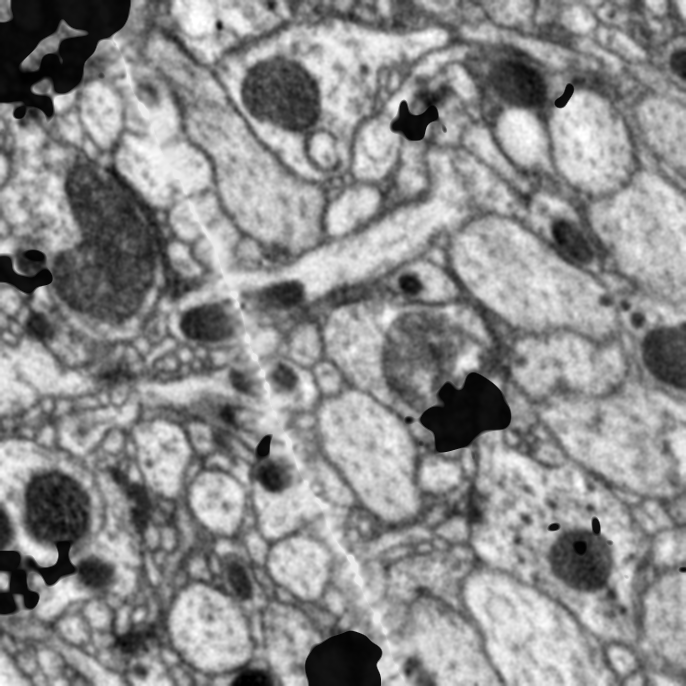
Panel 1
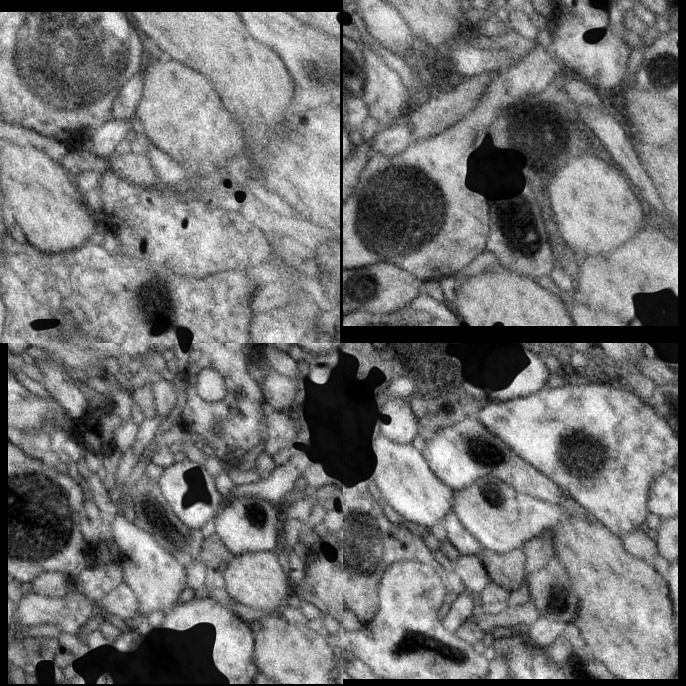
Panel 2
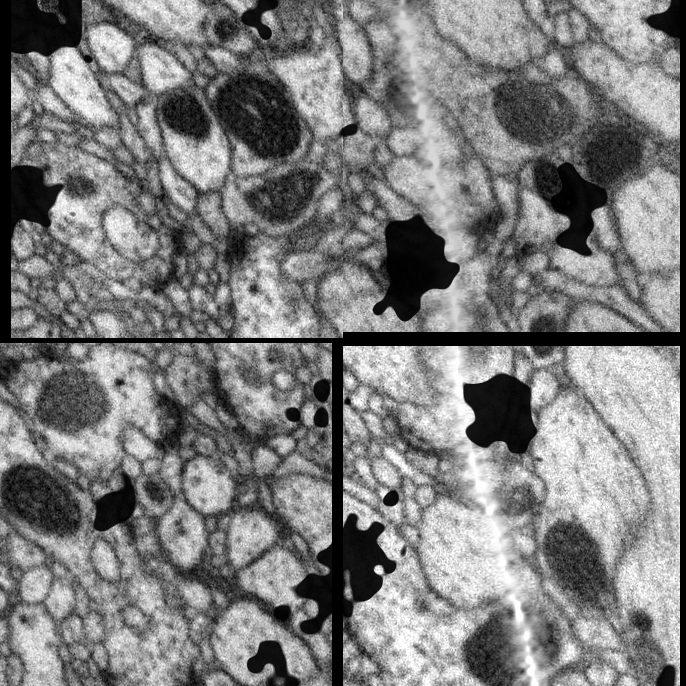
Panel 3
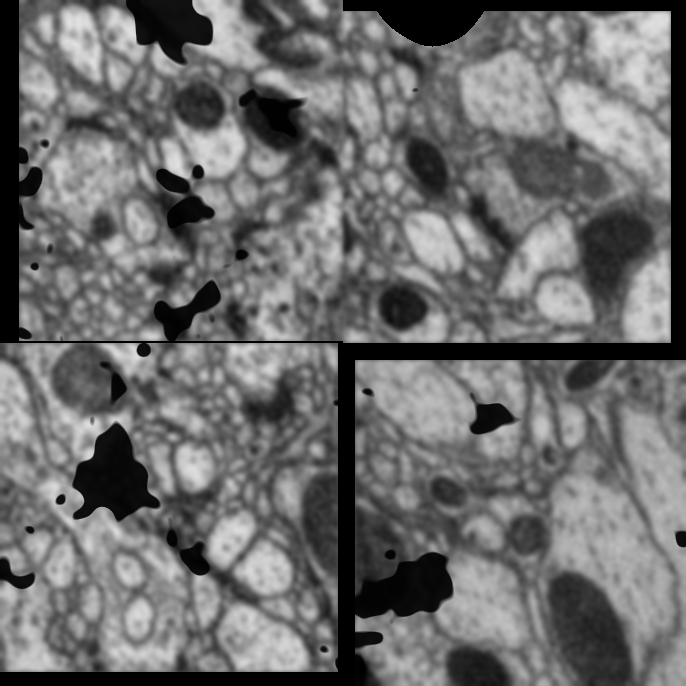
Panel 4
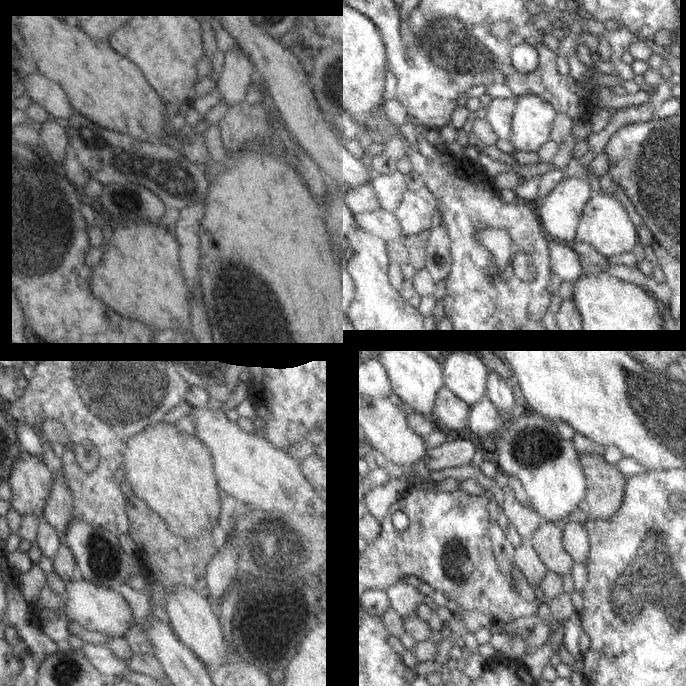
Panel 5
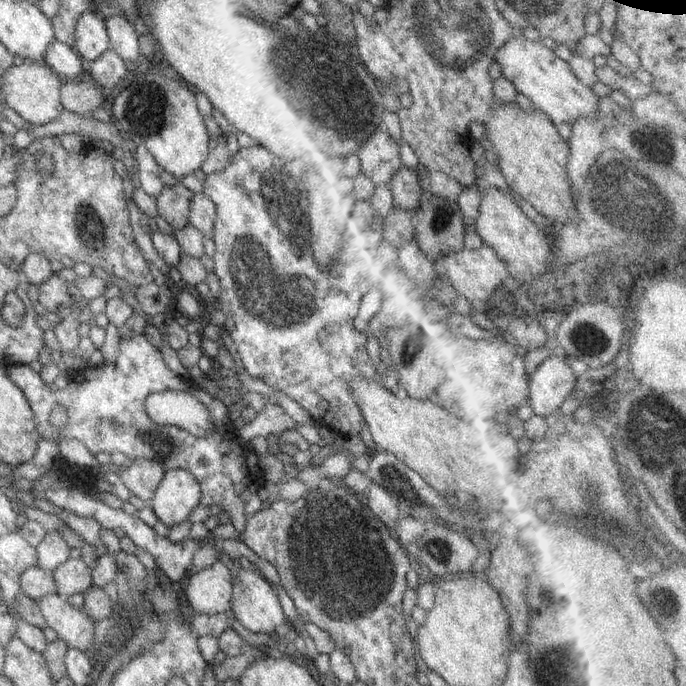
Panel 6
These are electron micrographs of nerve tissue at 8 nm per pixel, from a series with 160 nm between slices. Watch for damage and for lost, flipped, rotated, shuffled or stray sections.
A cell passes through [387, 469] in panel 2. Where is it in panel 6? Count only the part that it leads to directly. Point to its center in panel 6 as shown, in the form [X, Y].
[19, 25]

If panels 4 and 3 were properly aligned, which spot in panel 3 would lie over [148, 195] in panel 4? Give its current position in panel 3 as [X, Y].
[138, 199]

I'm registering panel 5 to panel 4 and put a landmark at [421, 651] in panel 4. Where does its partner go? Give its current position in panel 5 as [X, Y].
[72, 309]

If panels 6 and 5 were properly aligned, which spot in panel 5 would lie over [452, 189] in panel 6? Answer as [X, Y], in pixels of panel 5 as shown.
[119, 544]

